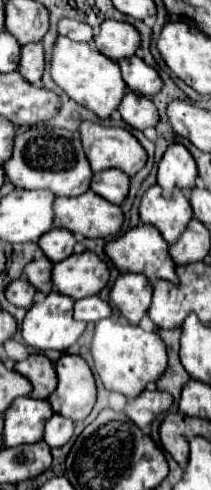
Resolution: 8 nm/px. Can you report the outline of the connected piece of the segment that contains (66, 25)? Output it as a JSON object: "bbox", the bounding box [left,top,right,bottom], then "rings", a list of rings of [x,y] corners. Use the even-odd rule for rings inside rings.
{"bbox":[58,19,94,43],"rings":[[[62,19],[58,25],[60,35],[72,39],[72,41],[86,41],[90,43],[94,39],[94,29],[82,21],[74,21],[74,19]]]}

